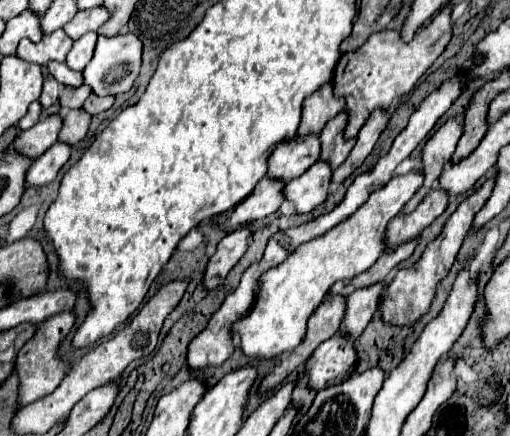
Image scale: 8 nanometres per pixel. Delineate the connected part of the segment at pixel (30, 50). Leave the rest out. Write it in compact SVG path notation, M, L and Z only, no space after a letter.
M56 30L48 36L44 36L38 44L30 42L30 40L22 40L18 46L18 58L26 60L30 64L38 64L38 66L46 66L50 60L58 60L62 62L66 58L66 54L72 48L72 40L64 34L64 30Z

